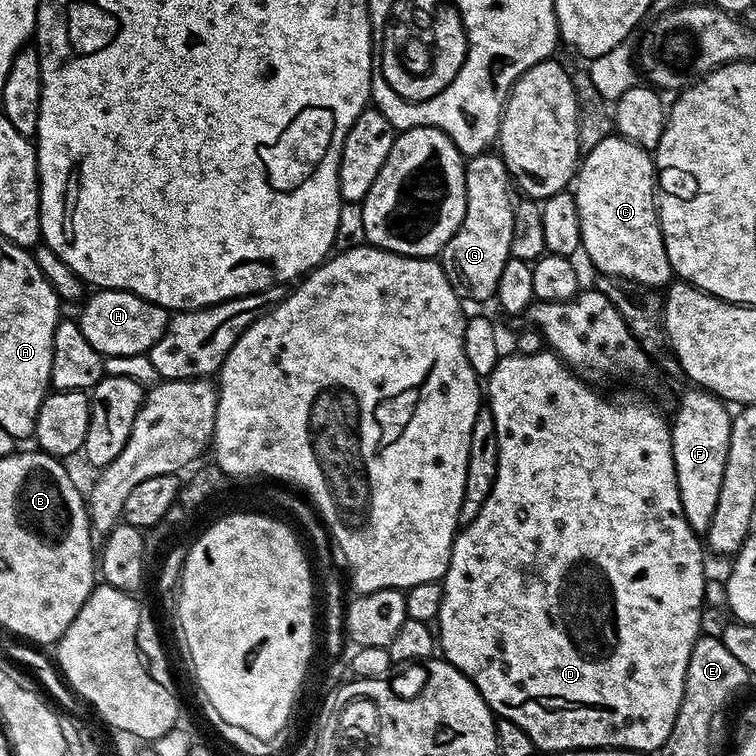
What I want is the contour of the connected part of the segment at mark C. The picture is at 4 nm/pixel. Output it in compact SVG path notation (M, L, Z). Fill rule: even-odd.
M608 136L606 142L598 142L594 150L583 153L574 177L574 195L580 219L580 246L597 273L653 290L663 289L673 279L670 258L666 258L666 246L660 233L656 170L649 153L621 136Z

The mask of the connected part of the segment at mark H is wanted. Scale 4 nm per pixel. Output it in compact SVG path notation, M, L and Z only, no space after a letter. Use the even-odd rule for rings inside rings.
M117 288L96 290L91 294L92 297L88 296L83 301L84 309L81 310L80 316L78 315L78 323L82 334L86 334L86 342L90 342L90 346L94 346L94 350L98 350L105 358L143 357L168 329L169 309L158 306L138 294L123 292Z

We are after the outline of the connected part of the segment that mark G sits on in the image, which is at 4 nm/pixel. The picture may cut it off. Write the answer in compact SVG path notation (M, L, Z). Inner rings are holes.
M492 150L467 157L464 181L466 214L438 259L457 296L465 301L491 301L498 290L498 277L510 258L510 233L514 227L513 189L504 159Z

